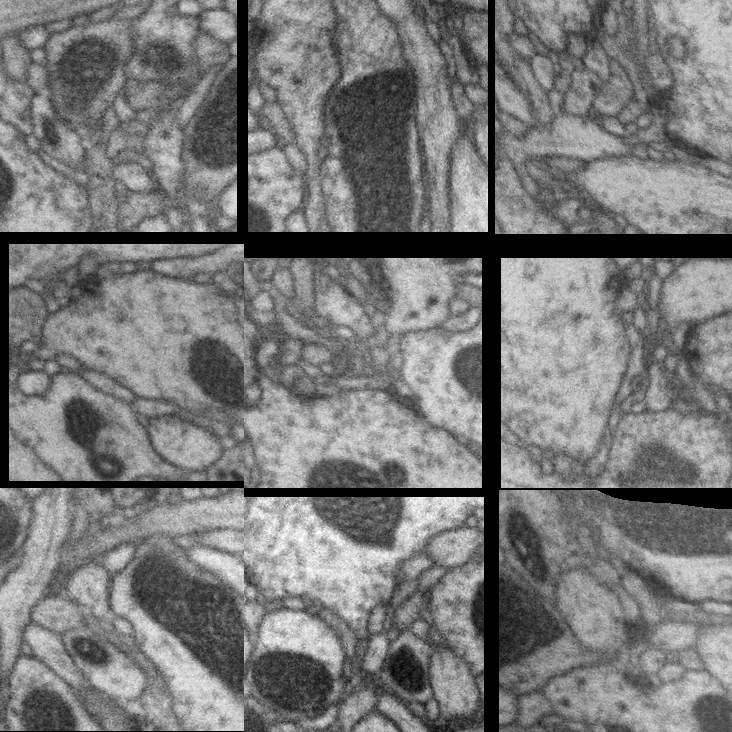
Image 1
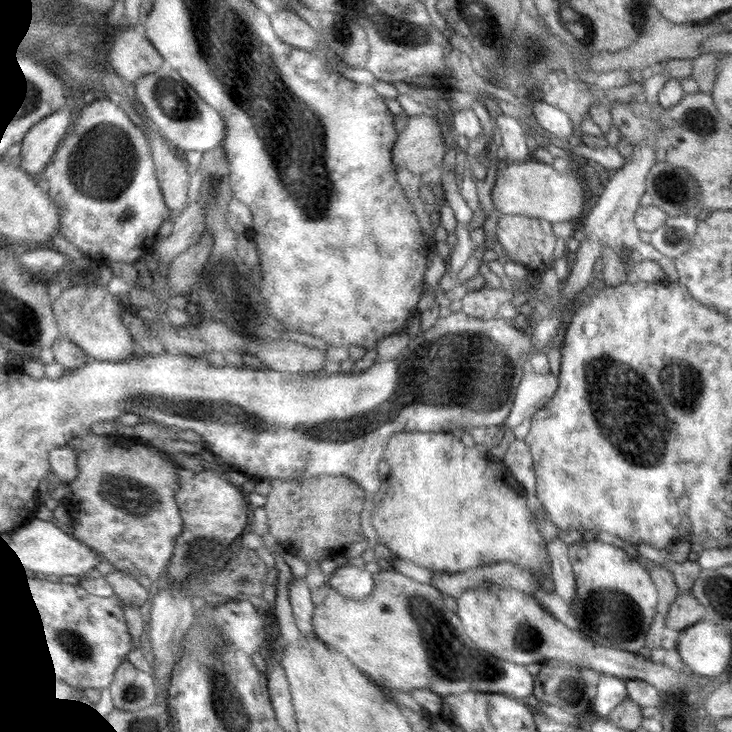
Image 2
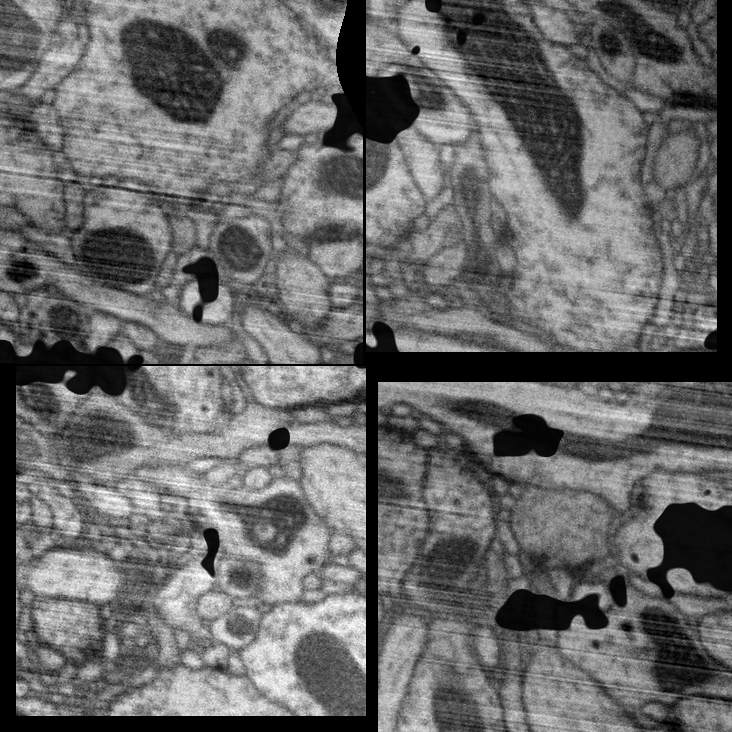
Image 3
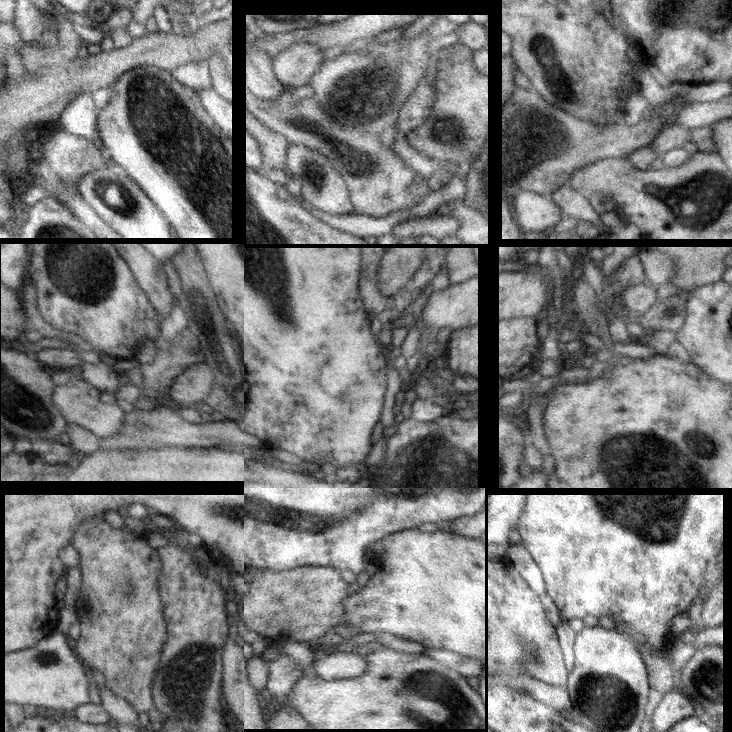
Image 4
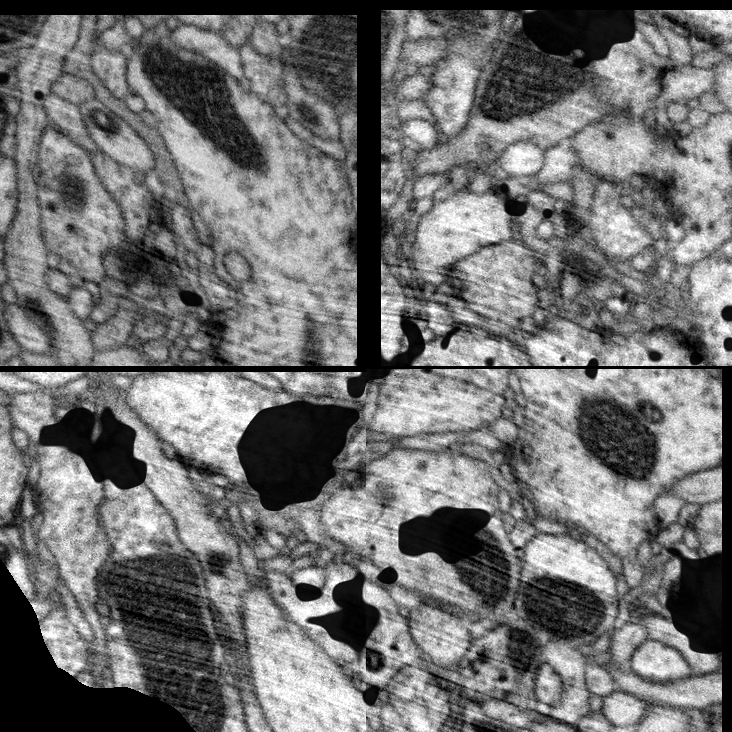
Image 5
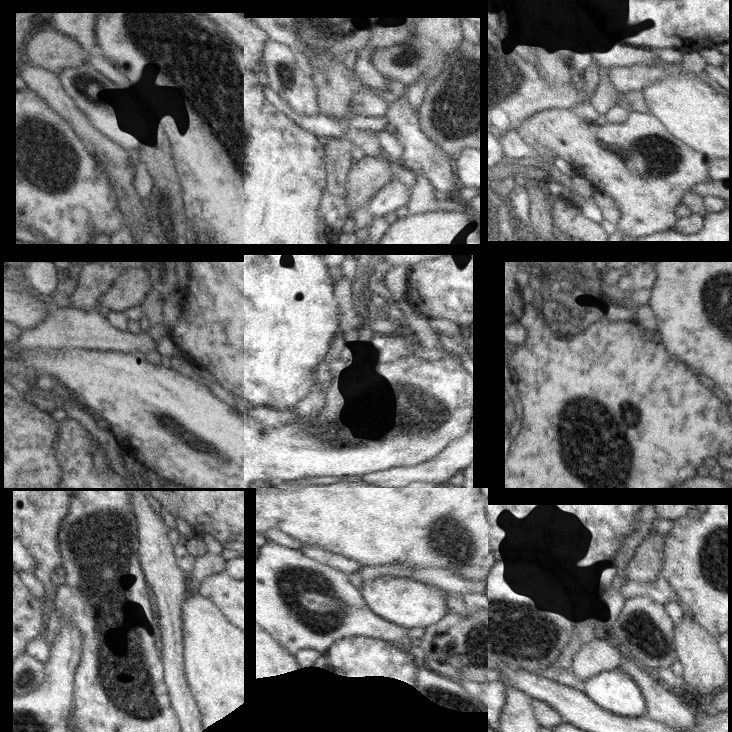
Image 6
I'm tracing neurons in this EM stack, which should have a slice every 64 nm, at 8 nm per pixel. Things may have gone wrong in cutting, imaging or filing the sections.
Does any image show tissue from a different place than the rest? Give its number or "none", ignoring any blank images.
none

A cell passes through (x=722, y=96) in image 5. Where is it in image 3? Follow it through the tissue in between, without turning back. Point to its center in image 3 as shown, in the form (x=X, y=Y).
(x=349, y=491)

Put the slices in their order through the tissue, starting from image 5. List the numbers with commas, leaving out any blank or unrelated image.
5, 1, 6, 4, 3, 2

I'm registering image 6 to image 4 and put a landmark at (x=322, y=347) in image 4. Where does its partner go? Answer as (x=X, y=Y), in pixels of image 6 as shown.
(x=266, y=259)

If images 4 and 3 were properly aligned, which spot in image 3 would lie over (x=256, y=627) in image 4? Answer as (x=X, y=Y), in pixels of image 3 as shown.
(x=525, y=543)

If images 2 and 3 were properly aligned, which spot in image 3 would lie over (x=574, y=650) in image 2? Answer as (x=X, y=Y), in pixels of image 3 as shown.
(x=72, y=285)

